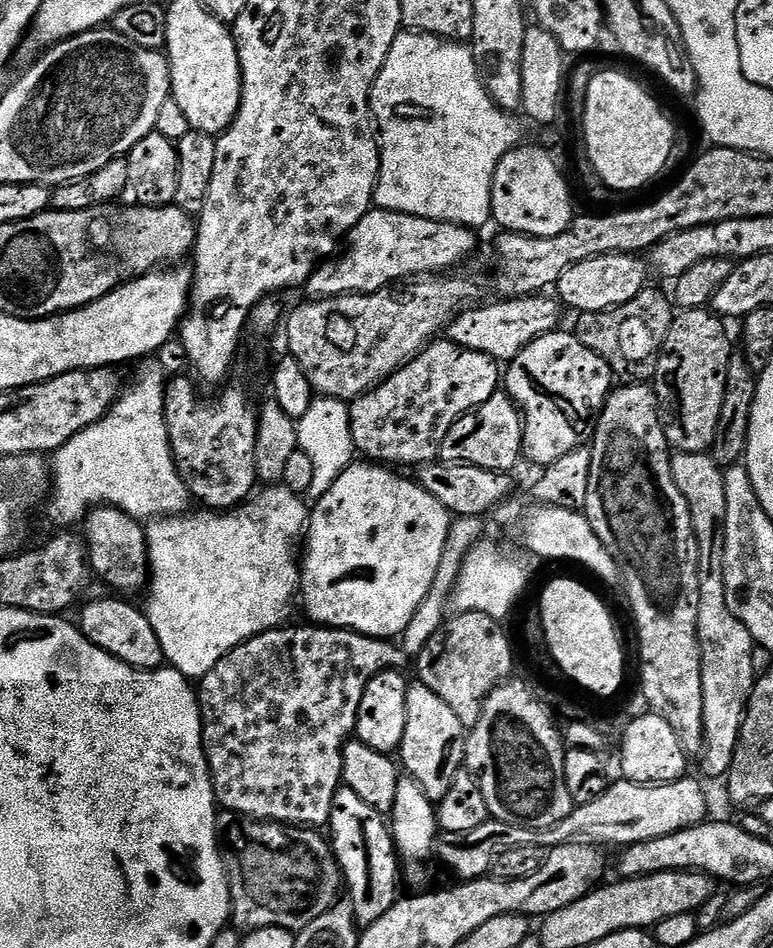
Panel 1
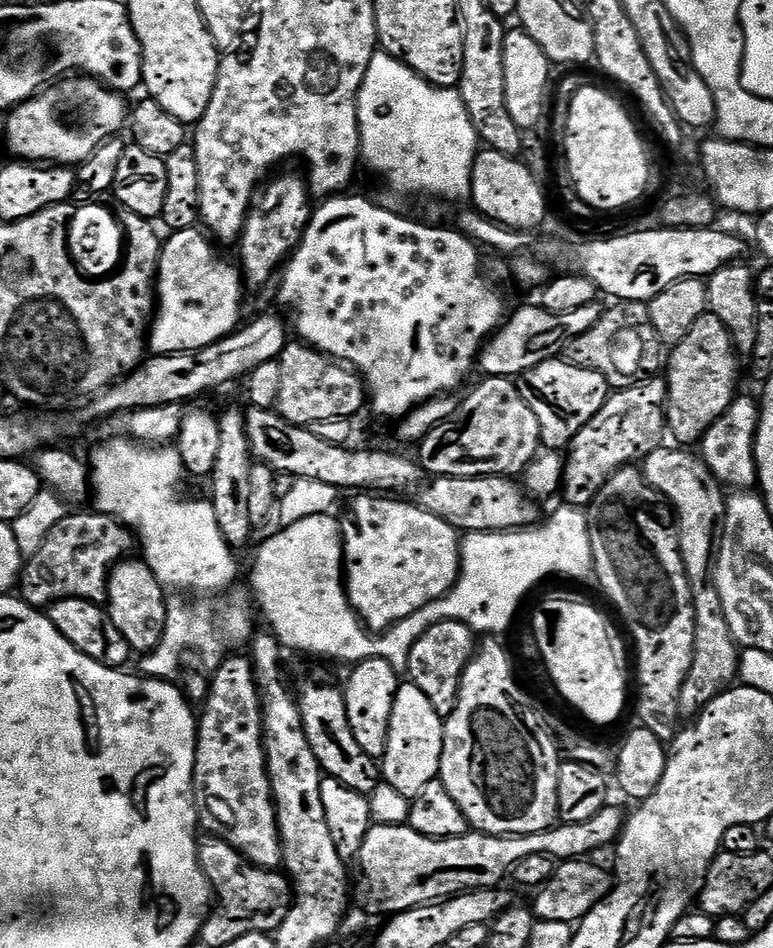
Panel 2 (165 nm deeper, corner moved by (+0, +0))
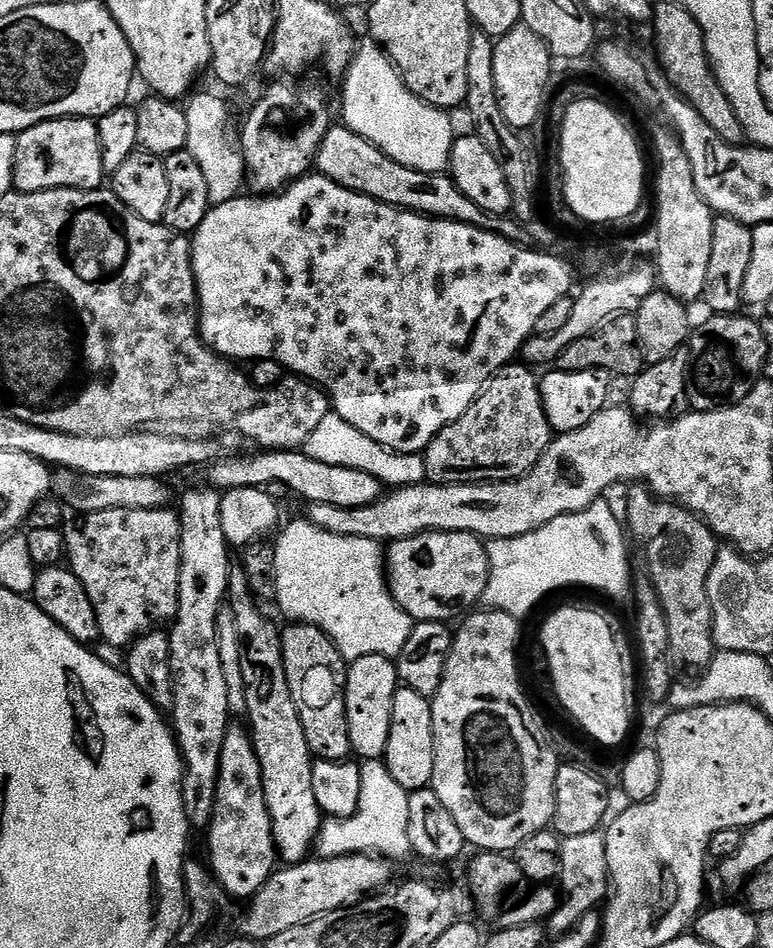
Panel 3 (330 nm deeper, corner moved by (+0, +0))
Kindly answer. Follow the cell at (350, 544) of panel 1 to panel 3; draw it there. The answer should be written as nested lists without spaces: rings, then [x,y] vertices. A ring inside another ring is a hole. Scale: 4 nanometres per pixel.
[[[424,532],[421,536],[397,540],[389,548],[392,549],[388,552],[388,560],[386,559],[388,587],[396,605],[410,614],[413,621],[452,622],[452,619],[455,621],[483,601],[488,581],[488,549],[481,537],[472,536],[468,532]]]

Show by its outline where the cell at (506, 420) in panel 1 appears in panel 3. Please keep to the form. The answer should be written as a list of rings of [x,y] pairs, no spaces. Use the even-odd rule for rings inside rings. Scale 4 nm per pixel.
[[[513,362],[507,364],[501,372],[497,372],[487,386],[480,392],[480,397],[470,406],[470,410],[466,410],[466,414],[462,414],[462,418],[458,418],[454,422],[450,422],[444,427],[439,434],[430,442],[430,446],[424,449],[422,455],[424,457],[424,475],[433,484],[491,484],[498,480],[519,480],[520,477],[527,474],[534,465],[540,461],[542,454],[546,451],[549,444],[554,439],[554,433],[550,422],[546,418],[546,410],[542,402],[542,394],[540,393],[540,382],[535,372],[529,365],[523,362]]]

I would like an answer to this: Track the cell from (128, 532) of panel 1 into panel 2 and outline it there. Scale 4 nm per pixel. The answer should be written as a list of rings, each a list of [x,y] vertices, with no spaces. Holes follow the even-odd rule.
[[[125,558],[112,569],[112,574],[108,579],[106,611],[108,617],[114,622],[114,626],[118,626],[121,634],[128,639],[133,653],[151,654],[160,645],[160,639],[166,630],[170,600],[169,597],[164,597],[166,589],[147,560],[132,559]]]

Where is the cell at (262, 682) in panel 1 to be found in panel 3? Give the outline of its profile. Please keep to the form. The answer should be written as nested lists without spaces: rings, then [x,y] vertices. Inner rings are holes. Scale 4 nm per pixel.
[[[229,727],[226,742],[222,742],[222,758],[218,758],[218,794],[206,835],[212,875],[229,897],[237,896],[248,902],[277,871],[278,853],[264,797],[260,759],[252,748],[251,735],[241,728]]]

